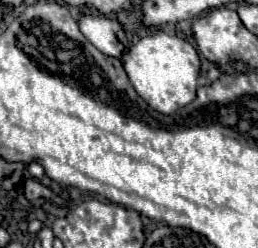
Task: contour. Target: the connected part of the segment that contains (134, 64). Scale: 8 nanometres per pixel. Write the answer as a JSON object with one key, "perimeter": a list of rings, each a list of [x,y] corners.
{"perimeter":[[[156,32],[148,38],[142,38],[140,42],[136,42],[134,46],[128,48],[128,52],[122,58],[122,64],[128,72],[130,82],[136,88],[136,92],[156,112],[172,116],[196,98],[200,58],[198,58],[198,52],[194,50],[194,46],[178,36],[168,36],[164,32]]]}

